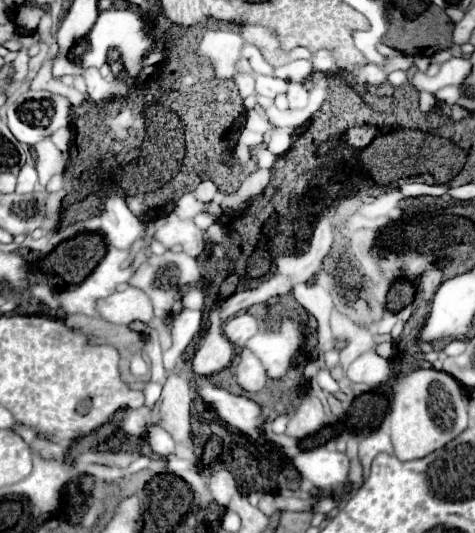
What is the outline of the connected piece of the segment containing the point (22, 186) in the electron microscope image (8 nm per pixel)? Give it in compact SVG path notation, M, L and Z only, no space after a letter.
M22 166L20 174L18 174L16 192L18 192L18 194L28 194L28 192L32 192L32 190L34 190L36 182L38 182L38 176L36 176L36 168L24 168L24 166Z

